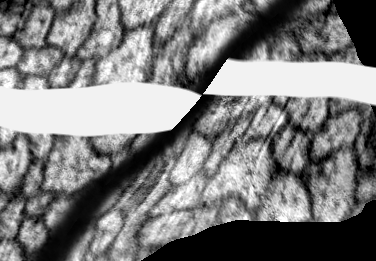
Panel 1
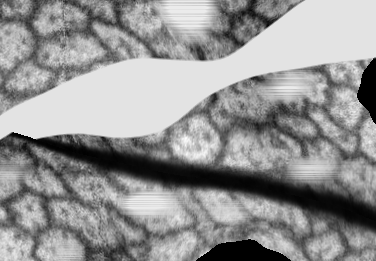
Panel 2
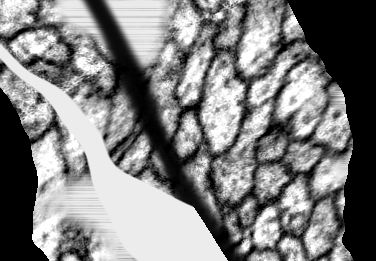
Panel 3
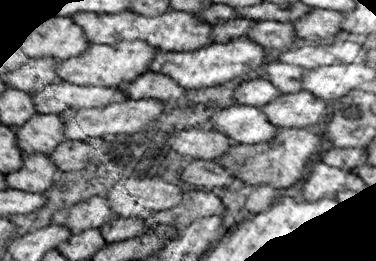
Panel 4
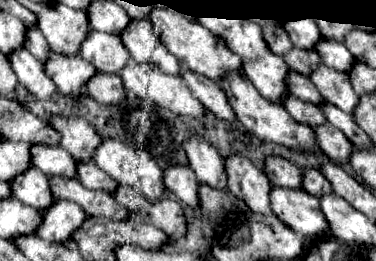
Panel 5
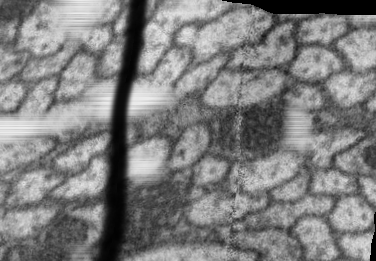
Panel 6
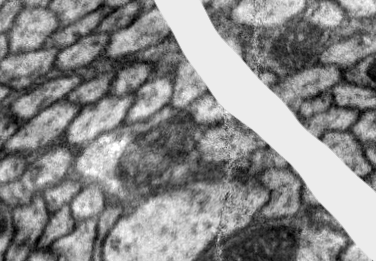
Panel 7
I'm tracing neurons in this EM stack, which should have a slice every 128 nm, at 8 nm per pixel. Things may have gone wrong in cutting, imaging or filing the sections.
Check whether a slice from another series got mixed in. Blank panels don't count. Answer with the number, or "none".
none

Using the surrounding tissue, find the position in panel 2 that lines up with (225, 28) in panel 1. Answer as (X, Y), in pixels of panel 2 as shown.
(83, 57)

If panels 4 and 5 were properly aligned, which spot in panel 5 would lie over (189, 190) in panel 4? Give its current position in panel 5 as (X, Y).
(180, 211)

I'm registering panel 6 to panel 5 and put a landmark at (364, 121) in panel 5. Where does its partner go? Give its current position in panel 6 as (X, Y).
(67, 91)

